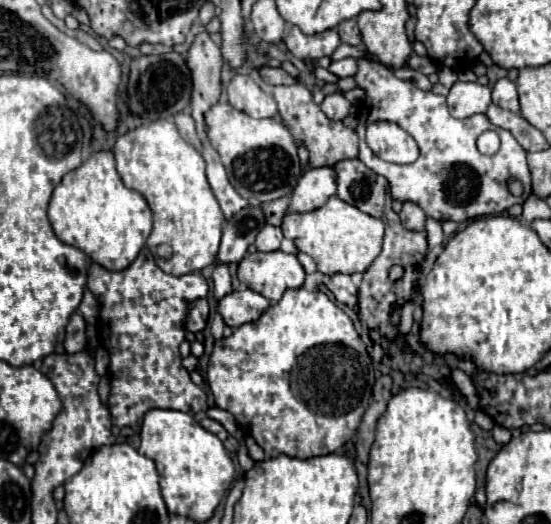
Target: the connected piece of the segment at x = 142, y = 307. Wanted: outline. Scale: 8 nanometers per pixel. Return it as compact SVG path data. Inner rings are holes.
M143 248L139 256L135 258L135 262L127 270L121 270L121 272L109 272L99 264L91 264L87 288L99 300L101 304L99 316L105 322L101 342L103 342L103 348L111 356L111 364L109 364L111 394L107 400L107 408L111 412L113 424L119 428L129 426L135 432L139 432L143 414L151 408L173 408L173 410L181 410L189 414L207 410L207 394L191 382L189 372L183 366L183 356L179 352L179 344L185 340L185 328L183 328L185 308L189 302L207 296L207 282L201 276L201 272L191 272L183 276L165 274L157 266L149 248Z

